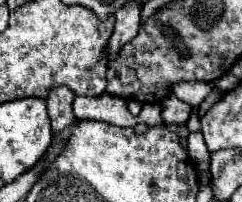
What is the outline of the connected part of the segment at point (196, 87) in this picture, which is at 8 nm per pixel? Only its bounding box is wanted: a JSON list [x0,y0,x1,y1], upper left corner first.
[172,82,212,108]

